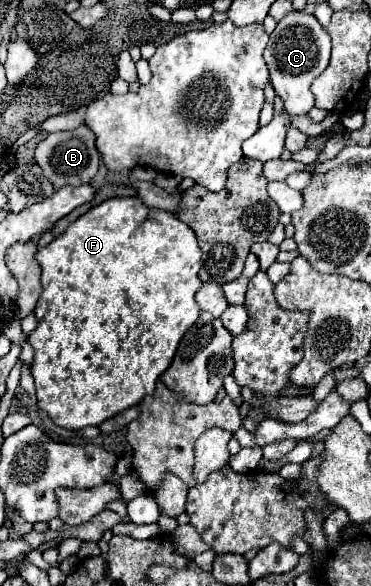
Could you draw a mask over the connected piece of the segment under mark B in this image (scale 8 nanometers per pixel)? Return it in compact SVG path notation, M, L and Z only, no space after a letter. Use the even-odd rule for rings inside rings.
M80 125L74 131L50 133L36 147L36 163L42 167L44 175L48 175L48 179L52 181L52 185L56 189L64 187L64 185L78 187L78 185L90 183L98 171L98 165L100 165L100 155L94 145L94 133L86 125Z

